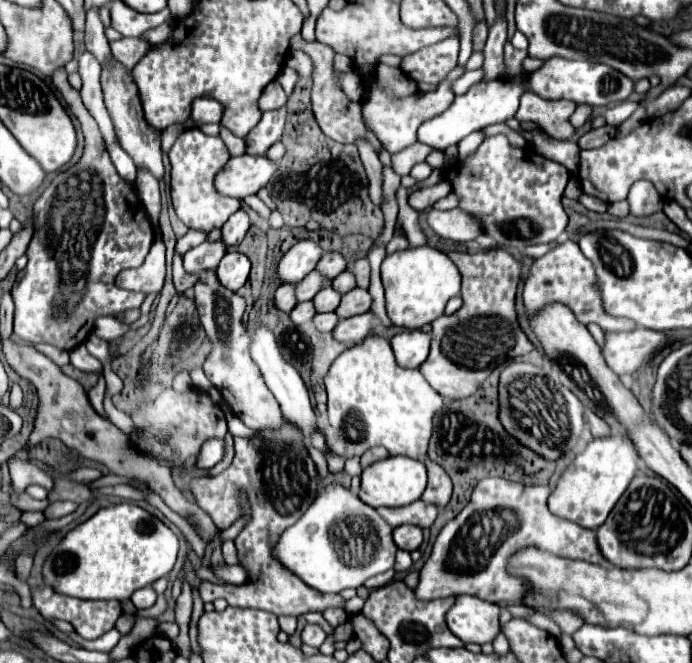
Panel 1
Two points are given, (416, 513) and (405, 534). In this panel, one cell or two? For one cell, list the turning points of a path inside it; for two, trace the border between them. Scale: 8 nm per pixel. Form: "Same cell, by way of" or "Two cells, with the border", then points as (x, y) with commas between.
Two cells, with the border (393, 528), (399, 527), (400, 525), (410, 524), (417, 525), (418, 527), (421, 527), (423, 529)

